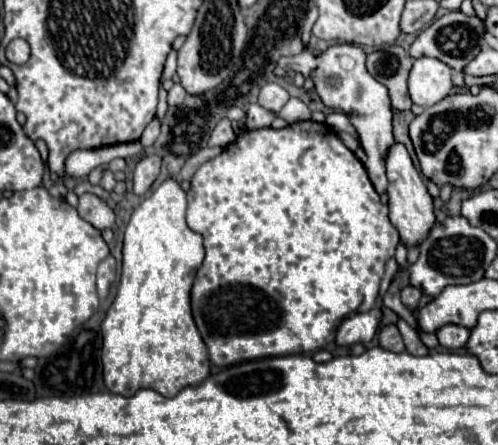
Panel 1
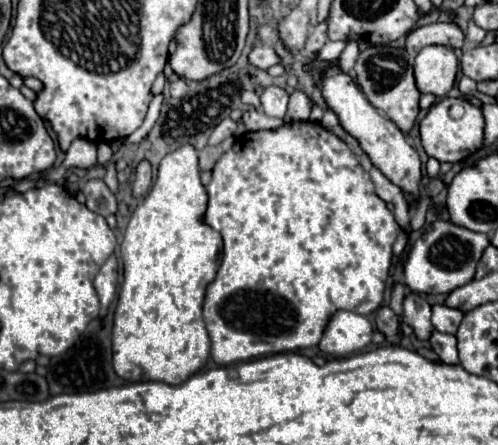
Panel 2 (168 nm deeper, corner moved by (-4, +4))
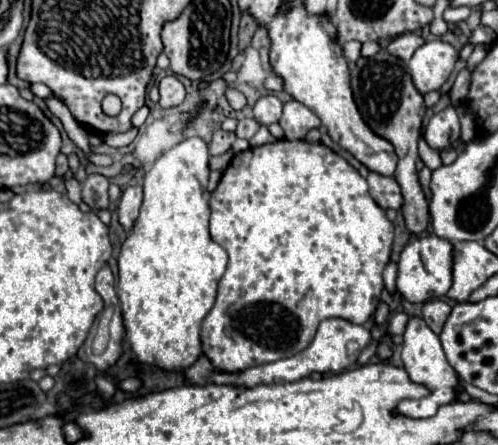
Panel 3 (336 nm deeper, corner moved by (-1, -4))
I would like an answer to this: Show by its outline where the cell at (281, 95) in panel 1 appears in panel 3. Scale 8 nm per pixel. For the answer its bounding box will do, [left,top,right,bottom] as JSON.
[253,94,283,126]

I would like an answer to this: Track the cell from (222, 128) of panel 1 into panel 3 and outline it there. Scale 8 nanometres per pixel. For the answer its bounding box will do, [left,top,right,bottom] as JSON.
[209,130,235,156]

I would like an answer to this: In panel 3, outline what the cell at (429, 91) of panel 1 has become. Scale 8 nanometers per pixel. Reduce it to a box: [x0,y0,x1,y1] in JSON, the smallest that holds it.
[409,40,457,94]

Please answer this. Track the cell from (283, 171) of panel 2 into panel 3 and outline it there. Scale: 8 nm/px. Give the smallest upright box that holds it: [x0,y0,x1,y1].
[201,140,393,372]

